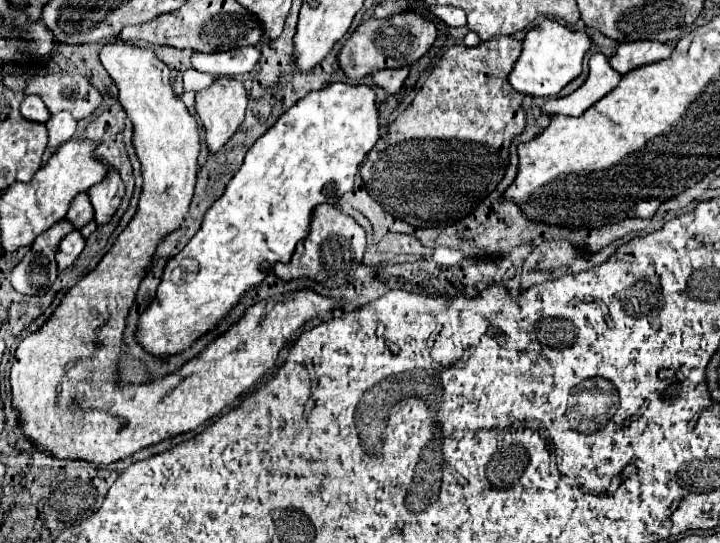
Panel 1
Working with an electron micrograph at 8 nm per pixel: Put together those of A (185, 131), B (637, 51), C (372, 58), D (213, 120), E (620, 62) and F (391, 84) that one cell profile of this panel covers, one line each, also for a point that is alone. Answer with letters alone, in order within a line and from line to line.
A
B E
C
D
F

